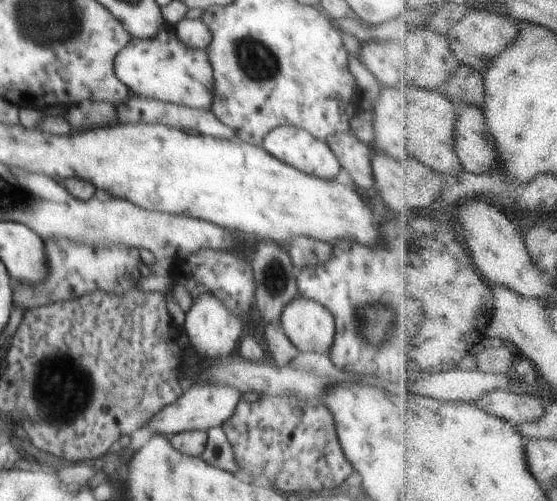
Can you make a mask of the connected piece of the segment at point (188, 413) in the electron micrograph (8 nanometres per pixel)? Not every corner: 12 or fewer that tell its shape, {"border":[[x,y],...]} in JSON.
{"border":[[191,383],[143,427],[168,439],[228,421],[242,397]]}

